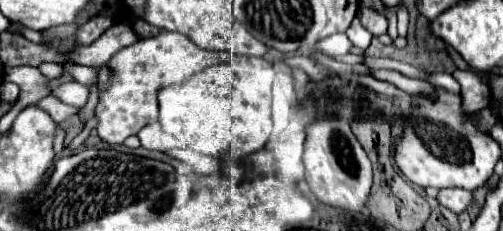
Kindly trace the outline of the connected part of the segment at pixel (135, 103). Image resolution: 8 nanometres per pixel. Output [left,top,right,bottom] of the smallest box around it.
[97,32,229,144]

